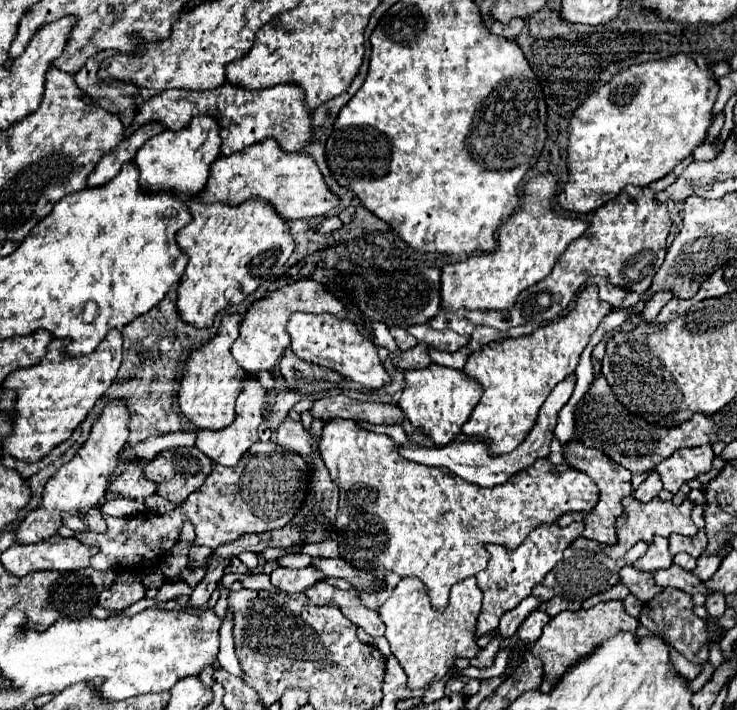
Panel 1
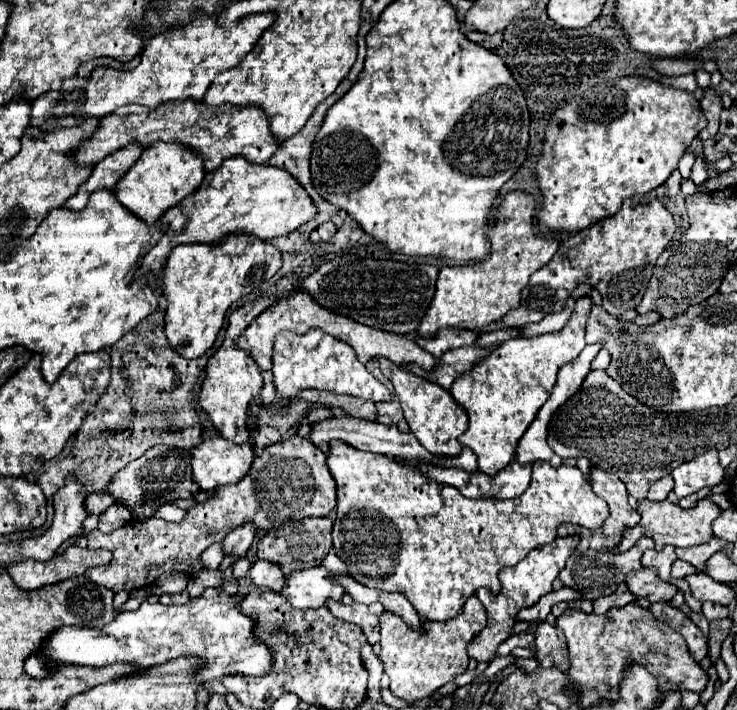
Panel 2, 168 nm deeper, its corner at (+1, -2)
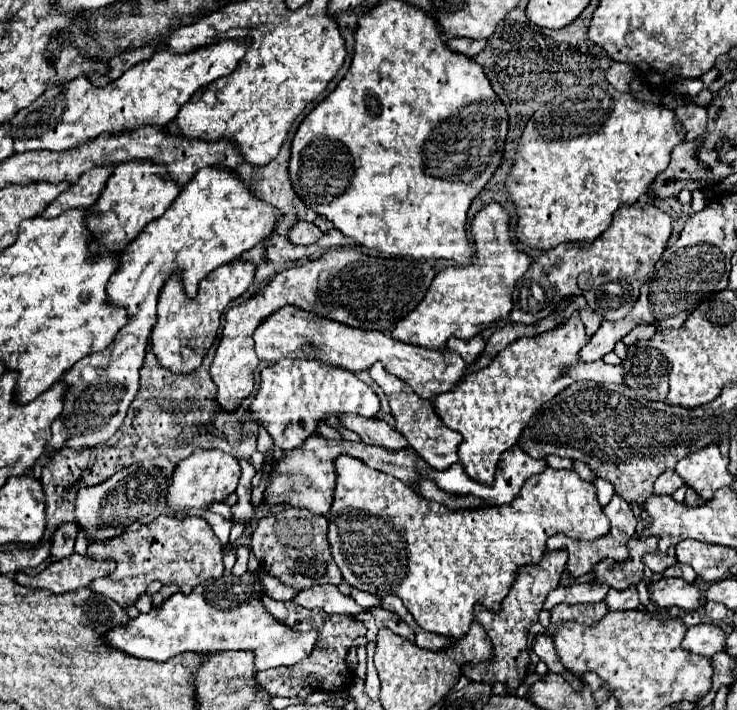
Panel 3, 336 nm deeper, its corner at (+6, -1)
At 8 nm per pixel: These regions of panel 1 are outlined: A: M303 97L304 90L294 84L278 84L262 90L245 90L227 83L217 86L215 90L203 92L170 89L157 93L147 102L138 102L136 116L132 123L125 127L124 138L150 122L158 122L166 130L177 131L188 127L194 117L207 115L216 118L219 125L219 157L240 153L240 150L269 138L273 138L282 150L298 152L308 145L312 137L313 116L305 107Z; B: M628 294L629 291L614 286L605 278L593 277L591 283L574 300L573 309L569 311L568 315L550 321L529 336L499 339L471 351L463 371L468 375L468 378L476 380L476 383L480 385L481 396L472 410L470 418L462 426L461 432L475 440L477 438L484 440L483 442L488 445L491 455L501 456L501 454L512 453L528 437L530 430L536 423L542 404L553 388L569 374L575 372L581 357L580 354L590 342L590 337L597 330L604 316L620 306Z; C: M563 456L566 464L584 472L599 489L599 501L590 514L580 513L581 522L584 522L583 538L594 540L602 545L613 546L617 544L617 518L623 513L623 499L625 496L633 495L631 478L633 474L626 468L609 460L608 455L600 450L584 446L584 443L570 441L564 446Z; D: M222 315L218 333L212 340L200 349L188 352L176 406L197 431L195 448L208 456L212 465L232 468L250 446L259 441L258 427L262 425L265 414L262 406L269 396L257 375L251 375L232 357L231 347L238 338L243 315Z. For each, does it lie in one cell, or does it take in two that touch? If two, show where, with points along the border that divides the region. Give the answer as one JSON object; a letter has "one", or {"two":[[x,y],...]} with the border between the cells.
{"A":"one","B":{"two":[[590,283],[597,287],[598,296],[614,309]]},"C":"one","D":{"two":[[250,375],[240,384],[242,391],[234,403],[235,418],[221,429],[196,430]]}}

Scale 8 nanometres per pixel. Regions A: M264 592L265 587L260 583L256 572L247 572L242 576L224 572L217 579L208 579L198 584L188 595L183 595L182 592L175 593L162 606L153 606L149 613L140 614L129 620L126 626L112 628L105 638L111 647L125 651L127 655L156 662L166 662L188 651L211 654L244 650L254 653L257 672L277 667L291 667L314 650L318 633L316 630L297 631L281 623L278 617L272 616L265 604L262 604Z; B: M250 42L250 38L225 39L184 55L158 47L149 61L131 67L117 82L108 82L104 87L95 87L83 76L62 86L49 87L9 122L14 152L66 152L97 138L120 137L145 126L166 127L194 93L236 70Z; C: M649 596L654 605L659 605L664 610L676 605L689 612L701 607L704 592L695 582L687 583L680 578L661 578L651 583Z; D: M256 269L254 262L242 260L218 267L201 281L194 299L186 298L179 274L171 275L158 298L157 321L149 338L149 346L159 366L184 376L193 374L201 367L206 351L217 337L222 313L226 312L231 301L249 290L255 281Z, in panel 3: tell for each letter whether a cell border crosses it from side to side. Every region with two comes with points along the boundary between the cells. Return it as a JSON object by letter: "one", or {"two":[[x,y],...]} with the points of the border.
{"A":"one","B":"one","C":"one","D":"one"}

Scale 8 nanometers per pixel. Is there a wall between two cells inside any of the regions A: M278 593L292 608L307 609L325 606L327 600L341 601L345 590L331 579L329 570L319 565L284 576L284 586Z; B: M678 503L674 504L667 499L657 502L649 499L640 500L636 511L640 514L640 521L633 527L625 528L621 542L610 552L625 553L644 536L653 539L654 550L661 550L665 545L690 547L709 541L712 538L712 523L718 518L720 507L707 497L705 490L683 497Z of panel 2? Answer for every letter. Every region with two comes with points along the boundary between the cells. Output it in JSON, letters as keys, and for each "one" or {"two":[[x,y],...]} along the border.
{"A":"one","B":{"two":[[706,495],[695,505],[688,508],[677,505]]}}

